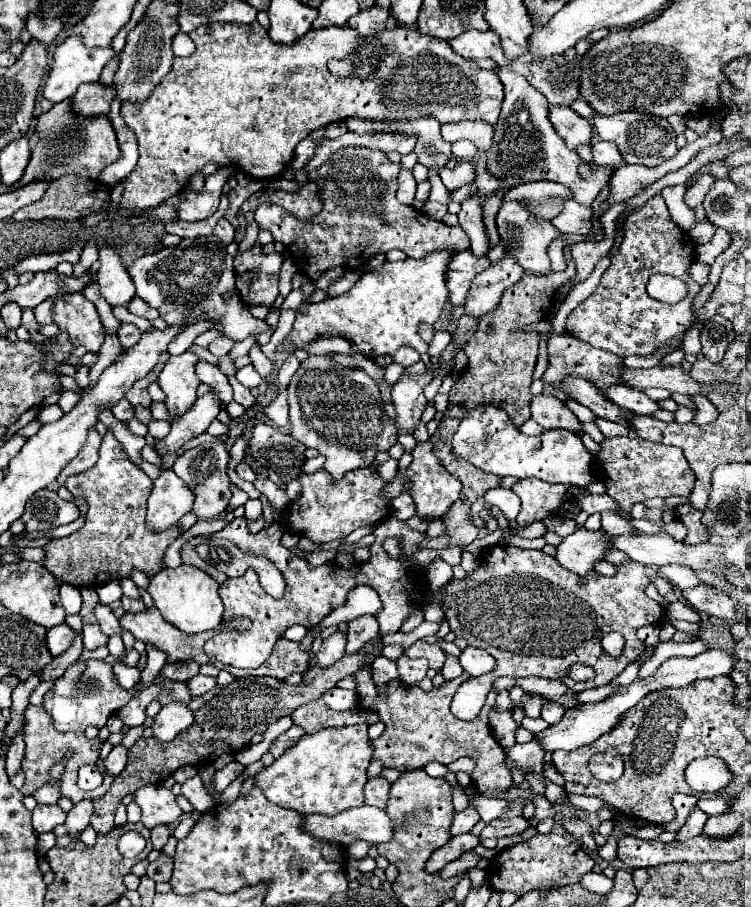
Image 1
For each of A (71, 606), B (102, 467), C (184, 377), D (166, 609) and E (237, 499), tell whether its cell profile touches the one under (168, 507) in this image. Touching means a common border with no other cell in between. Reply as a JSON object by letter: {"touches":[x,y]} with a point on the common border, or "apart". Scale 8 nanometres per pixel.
{"A":"apart","B":{"touches":[145,515]},"C":"apart","D":"apart","E":"apart"}

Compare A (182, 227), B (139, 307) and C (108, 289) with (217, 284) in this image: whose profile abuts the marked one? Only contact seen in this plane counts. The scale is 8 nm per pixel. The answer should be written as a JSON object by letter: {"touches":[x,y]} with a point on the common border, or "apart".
{"A":{"touches":[196,237]},"B":{"touches":[149,304]},"C":{"touches":[132,280]}}

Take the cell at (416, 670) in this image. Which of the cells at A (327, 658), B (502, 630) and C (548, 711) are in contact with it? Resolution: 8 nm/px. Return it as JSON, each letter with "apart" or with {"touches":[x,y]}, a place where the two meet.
{"A":"apart","B":"apart","C":"apart"}

